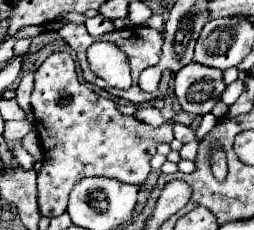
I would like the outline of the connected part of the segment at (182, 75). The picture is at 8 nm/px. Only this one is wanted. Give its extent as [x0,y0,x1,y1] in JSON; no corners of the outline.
[173,62,225,116]

